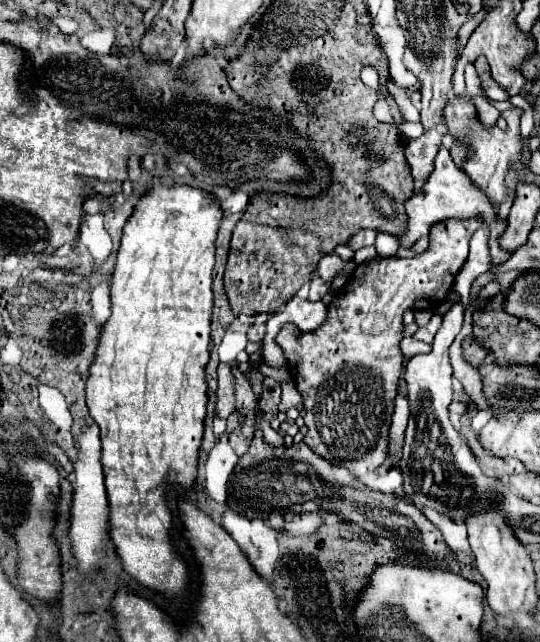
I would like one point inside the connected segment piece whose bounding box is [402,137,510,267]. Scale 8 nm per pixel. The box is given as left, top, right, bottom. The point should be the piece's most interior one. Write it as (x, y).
(449, 193)

